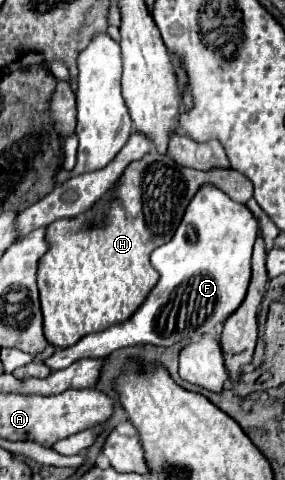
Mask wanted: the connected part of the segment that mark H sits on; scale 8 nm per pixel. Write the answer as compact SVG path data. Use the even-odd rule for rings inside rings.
M148 152L144 158L126 166L112 188L112 200L108 206L104 200L98 200L86 212L72 218L60 218L46 228L48 250L38 264L38 290L44 314L44 336L52 346L66 348L76 344L82 336L100 332L116 322L124 322L134 314L134 310L144 302L152 286L158 282L158 274L150 264L150 252L174 236L188 202L204 182L216 184L240 204L246 204L246 200L250 200L254 194L254 184L248 180L248 176L232 168L210 168L204 172L184 168L166 154ZM96 216L102 220L96 222Z

